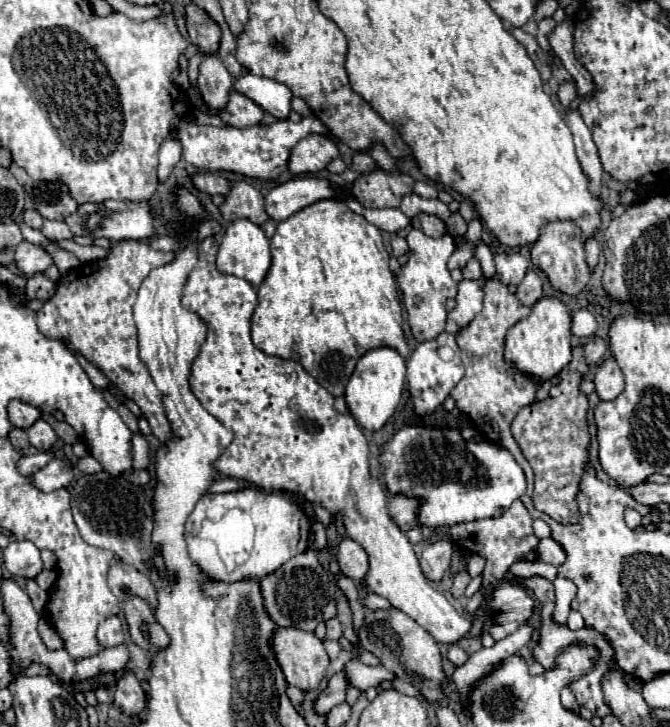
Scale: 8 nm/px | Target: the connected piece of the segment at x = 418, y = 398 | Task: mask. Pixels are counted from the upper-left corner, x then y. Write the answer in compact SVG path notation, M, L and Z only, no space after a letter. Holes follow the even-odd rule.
M439 333L435 339L419 343L419 347L411 353L409 361L407 361L407 381L409 381L409 393L411 393L411 401L415 405L415 411L419 415L431 413L435 411L451 393L451 389L457 385L457 381L463 377L461 373L461 357L459 357L459 347L455 343L455 335L453 333ZM441 347L449 347L449 359L441 357Z

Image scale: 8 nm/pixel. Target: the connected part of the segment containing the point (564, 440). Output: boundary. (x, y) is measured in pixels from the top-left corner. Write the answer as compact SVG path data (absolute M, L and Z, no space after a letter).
M583 345L573 347L573 359L571 363L559 373L557 385L551 387L551 393L547 399L531 403L523 407L517 417L511 423L511 433L533 467L535 473L535 491L533 491L533 503L535 509L547 513L557 523L579 523L579 507L577 507L577 493L579 483L585 471L593 471L589 463L589 423L587 423L587 395L581 393L579 383L587 375L589 365L583 357Z

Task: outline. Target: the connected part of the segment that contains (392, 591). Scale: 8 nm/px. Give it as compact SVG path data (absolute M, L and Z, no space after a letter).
M207 237L199 243L199 259L189 273L185 291L183 291L183 307L197 311L201 319L205 319L209 333L201 347L201 355L195 359L191 367L191 391L201 401L201 405L213 413L225 427L235 431L235 439L229 449L217 459L215 467L225 477L243 479L255 483L265 491L281 489L289 493L299 493L311 503L319 503L331 515L341 515L347 535L357 541L369 555L369 571L365 581L369 589L389 603L415 619L425 631L433 635L437 643L453 645L461 641L469 629L471 621L459 615L459 611L445 599L443 593L433 589L425 575L419 569L419 561L415 557L413 545L405 537L405 533L397 527L387 509L387 497L381 481L371 475L369 469L369 445L351 415L341 415L333 407L333 395L325 391L297 361L285 361L281 357L271 357L259 351L251 341L251 315L257 305L255 289L239 277L223 275L215 267L217 241Z

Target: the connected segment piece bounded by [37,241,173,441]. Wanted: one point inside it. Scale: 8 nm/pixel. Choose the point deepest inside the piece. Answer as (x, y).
(91, 308)

